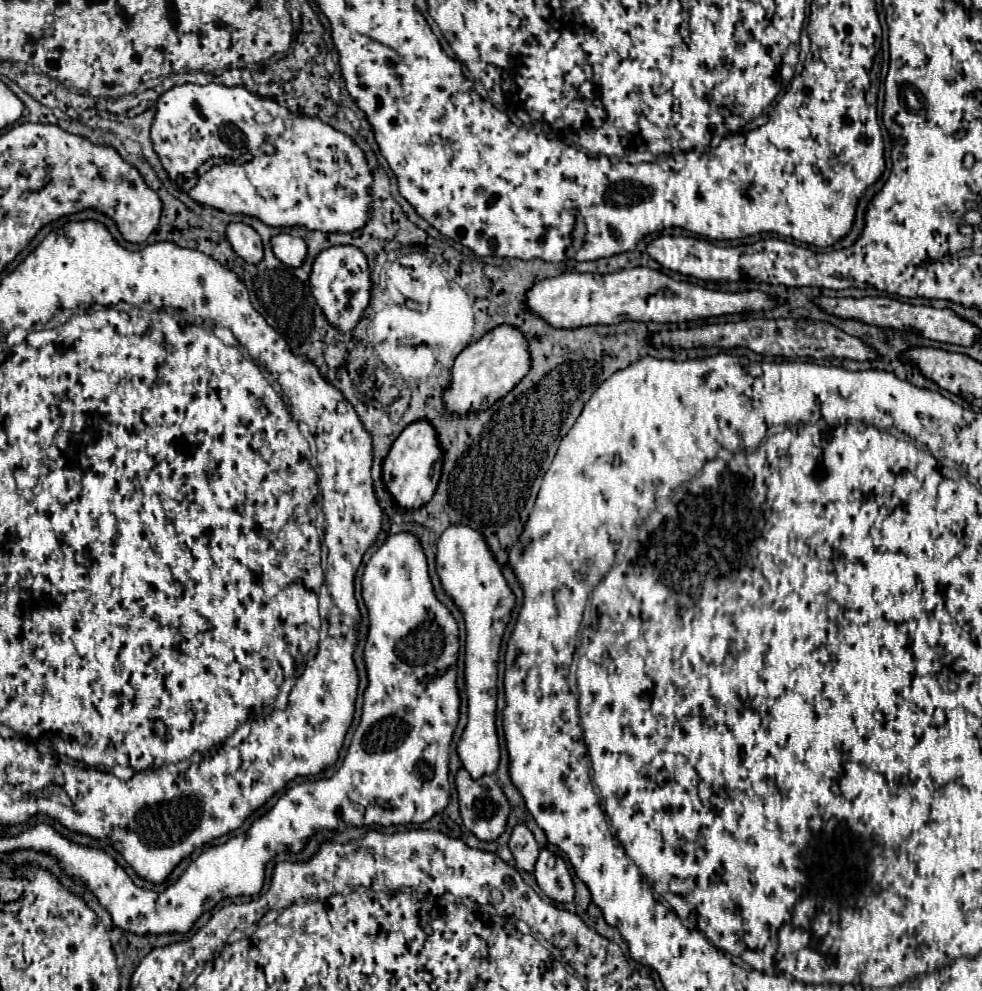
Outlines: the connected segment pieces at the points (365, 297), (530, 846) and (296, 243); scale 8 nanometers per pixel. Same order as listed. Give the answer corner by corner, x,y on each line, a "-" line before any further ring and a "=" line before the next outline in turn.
332,246
322,250
312,264
310,288
326,320
340,332
352,332
362,320
370,300
370,276
364,252
354,246
=
518,824
512,830
512,836
510,836
508,844
510,844
512,856
516,860
516,866
522,868
522,870
532,872
534,864
536,864
536,858
538,858
538,852
540,852
540,846
534,840
532,832
524,824
=
282,232
282,234
272,236
270,246
272,246
274,256
282,264
292,266
292,268
302,266
304,258
306,258
306,244
304,244
302,238
296,238
296,236
290,236
290,234
284,234

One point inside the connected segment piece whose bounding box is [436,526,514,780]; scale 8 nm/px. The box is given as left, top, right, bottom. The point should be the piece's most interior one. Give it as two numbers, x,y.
469,575

